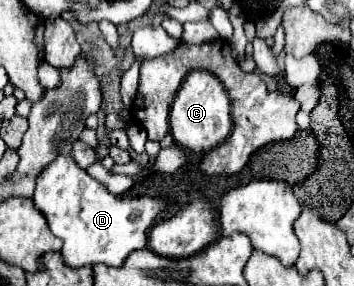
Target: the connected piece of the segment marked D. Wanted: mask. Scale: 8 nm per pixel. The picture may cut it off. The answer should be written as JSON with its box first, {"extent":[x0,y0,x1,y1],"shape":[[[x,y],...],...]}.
{"extent":[34,156,170,266],"shape":[[[58,156],[36,180],[34,204],[48,220],[54,236],[62,238],[62,256],[66,264],[76,266],[122,266],[124,260],[148,246],[150,228],[170,212],[170,202],[162,196],[120,196],[90,178],[72,158]]]}

